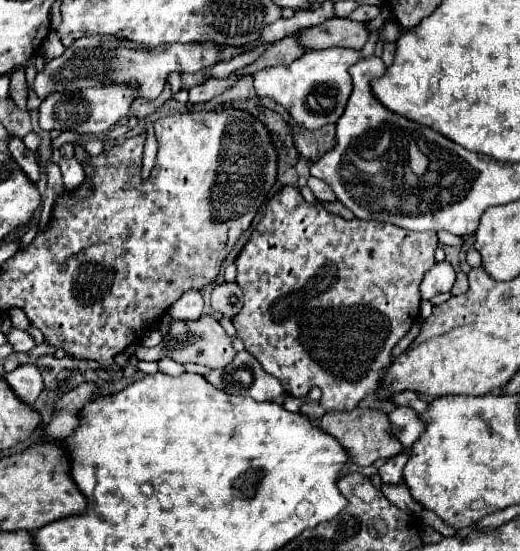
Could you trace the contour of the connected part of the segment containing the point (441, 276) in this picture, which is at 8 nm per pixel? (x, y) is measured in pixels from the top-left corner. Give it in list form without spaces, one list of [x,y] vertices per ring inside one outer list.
[[[449,261],[435,263],[421,281],[421,297],[423,299],[433,299],[439,293],[447,293],[447,291],[451,291],[453,283],[455,283],[453,265]]]

